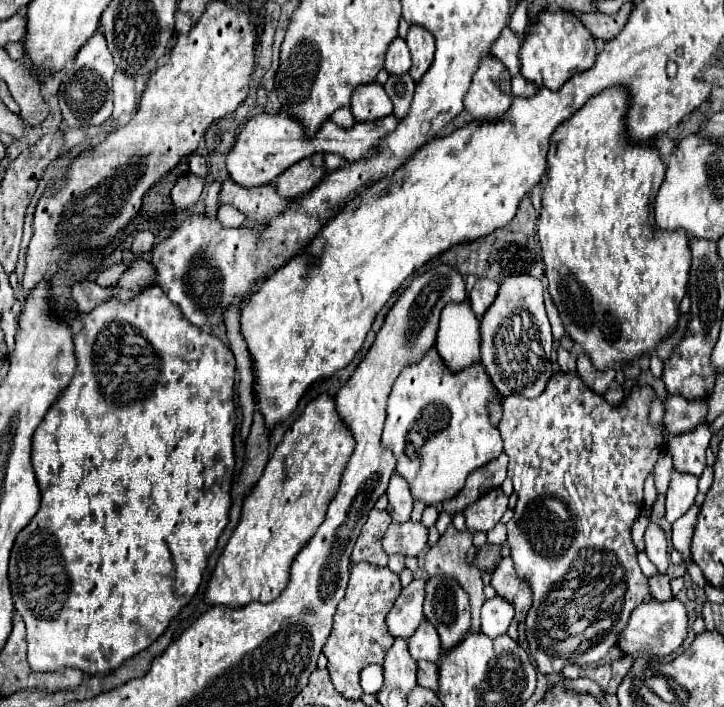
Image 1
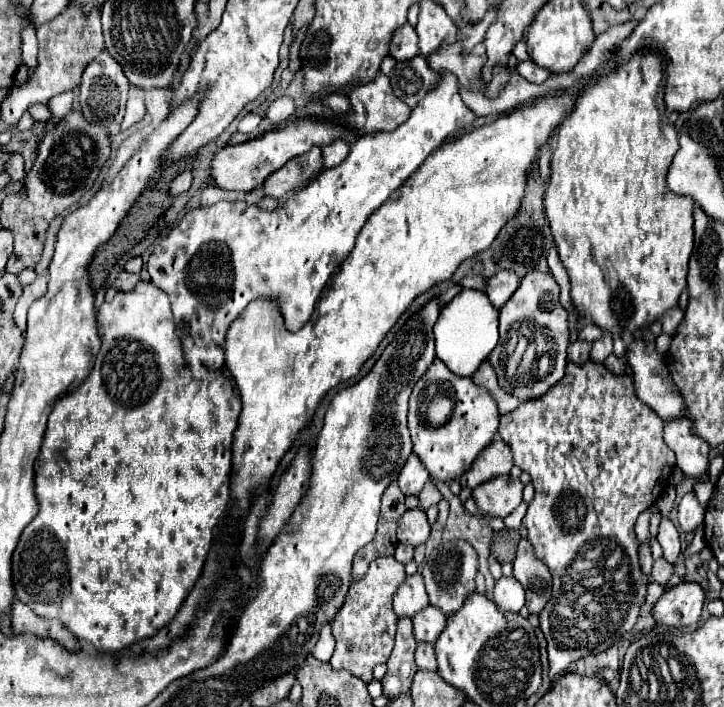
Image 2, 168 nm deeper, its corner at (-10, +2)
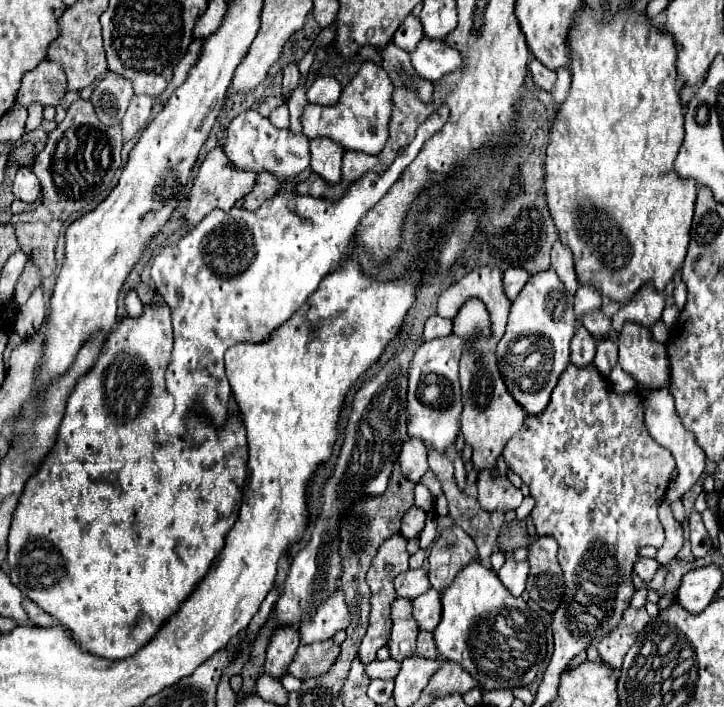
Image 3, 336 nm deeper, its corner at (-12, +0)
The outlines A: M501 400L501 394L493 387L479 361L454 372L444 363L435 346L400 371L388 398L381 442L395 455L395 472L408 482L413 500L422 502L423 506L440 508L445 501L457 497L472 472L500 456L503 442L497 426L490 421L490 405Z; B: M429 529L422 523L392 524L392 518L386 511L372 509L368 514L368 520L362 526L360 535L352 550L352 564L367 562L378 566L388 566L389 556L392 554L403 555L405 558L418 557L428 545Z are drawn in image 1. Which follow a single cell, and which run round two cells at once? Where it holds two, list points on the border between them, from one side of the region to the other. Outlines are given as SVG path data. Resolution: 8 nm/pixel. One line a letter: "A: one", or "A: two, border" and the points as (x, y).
A: one
B: two, border (391, 523), (387, 527), (382, 539), (383, 549), (388, 556)

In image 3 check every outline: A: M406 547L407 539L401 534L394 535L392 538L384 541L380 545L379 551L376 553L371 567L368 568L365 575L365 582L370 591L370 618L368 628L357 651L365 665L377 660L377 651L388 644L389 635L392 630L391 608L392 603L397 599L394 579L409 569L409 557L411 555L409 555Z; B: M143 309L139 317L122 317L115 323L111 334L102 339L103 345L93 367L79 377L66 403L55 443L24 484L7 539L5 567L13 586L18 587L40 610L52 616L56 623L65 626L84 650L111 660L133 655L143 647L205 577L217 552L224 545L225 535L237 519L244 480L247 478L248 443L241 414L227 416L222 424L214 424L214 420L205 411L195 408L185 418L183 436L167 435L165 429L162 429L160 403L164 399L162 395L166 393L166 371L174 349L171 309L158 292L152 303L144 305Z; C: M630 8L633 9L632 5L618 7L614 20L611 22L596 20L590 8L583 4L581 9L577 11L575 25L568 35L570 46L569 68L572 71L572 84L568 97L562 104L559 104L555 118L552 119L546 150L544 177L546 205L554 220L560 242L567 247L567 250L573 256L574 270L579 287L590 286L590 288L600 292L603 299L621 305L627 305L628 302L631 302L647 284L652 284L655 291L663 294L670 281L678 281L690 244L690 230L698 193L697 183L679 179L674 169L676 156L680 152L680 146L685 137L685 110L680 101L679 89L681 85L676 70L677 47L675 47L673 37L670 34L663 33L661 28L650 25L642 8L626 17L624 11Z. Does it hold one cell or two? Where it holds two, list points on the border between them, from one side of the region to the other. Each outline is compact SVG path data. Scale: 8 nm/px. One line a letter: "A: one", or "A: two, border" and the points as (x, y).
A: one
B: one
C: one

